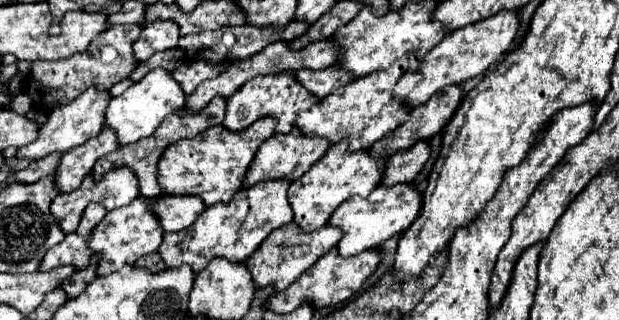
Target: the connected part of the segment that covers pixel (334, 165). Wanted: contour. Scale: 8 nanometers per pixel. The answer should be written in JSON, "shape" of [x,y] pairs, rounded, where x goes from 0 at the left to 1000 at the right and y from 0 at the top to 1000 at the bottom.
{"shape":[[[553,441],[553,453],[533,453],[514,509],[507,509],[485,559],[468,572],[465,628],[475,659],[475,697],[485,716],[501,728],[514,709],[523,709],[527,691],[533,684],[536,659],[553,628],[559,628],[562,616],[572,616],[572,609],[591,616],[617,566],[624,497],[601,497],[595,484],[595,472],[559,478],[559,459],[562,459],[559,441]]]}

